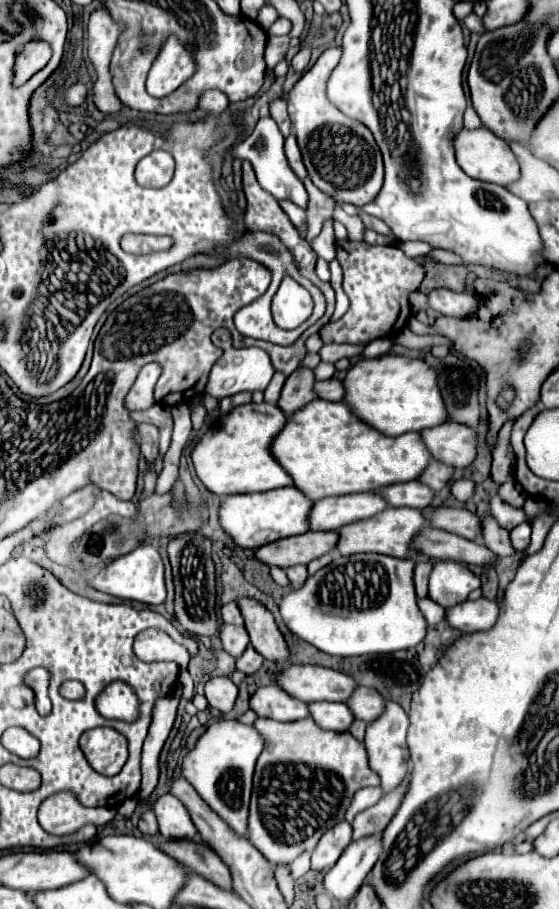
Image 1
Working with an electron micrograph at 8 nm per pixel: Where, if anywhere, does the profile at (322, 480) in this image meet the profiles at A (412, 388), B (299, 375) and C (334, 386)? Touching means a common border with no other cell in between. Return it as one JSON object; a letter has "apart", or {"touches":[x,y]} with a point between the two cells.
{"A":{"touches":[375,427]},"B":{"touches":[301,407]},"C":{"touches":[328,400]}}

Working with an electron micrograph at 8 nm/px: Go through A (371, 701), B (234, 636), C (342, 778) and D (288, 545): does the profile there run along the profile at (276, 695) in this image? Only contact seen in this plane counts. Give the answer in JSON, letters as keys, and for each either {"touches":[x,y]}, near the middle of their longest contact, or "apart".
{"A":"apart","B":"apart","C":{"touches":[283,721]},"D":"apart"}

